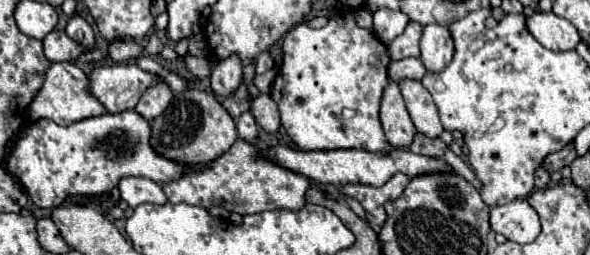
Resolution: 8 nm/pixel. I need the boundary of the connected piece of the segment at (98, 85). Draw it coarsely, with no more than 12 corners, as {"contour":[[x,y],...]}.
{"contour":[[133,63],[95,67],[89,93],[107,113],[135,109],[155,75]]}

